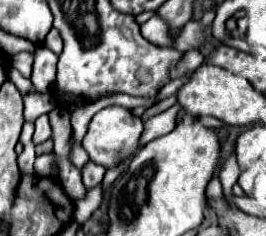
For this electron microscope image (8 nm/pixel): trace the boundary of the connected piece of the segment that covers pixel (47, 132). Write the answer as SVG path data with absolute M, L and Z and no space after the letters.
M43 114L35 121L36 131L34 131L34 143L42 143L46 139L50 139L52 128L49 122L48 114Z

